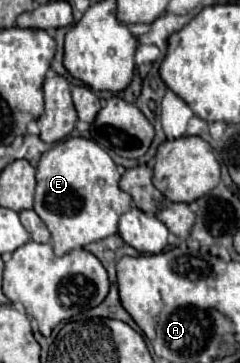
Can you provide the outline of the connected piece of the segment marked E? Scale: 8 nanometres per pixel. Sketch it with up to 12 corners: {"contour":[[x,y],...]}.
{"contour":[[66,138],[36,168],[58,256],[116,234],[132,206],[114,160]]}

